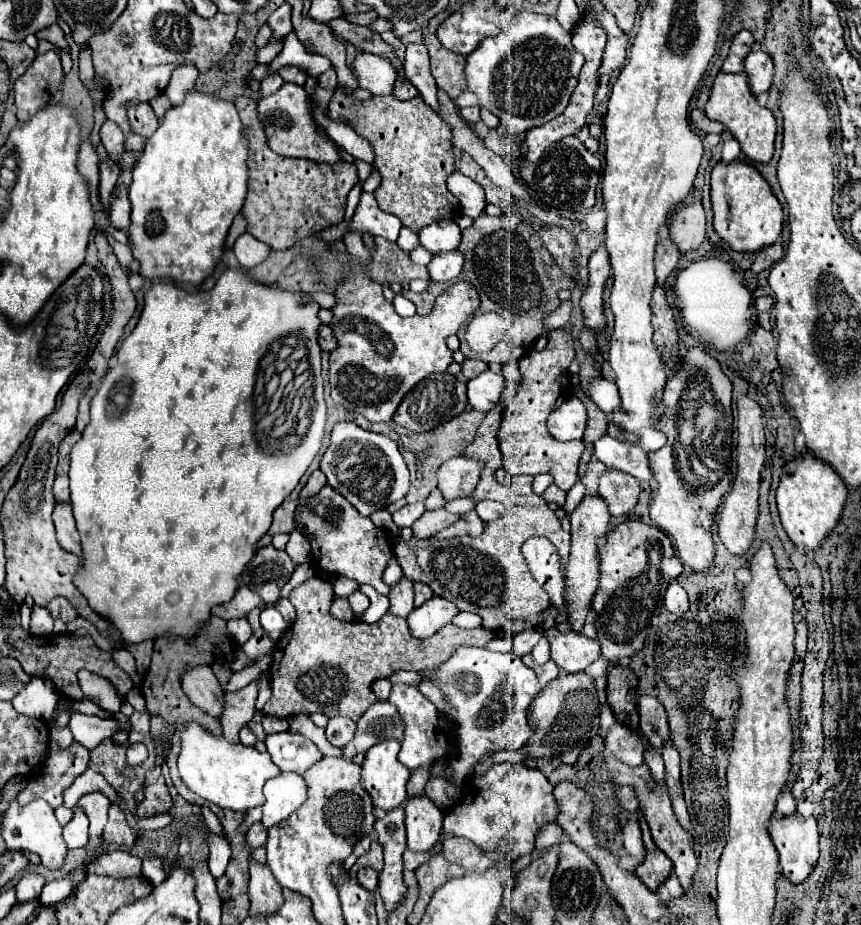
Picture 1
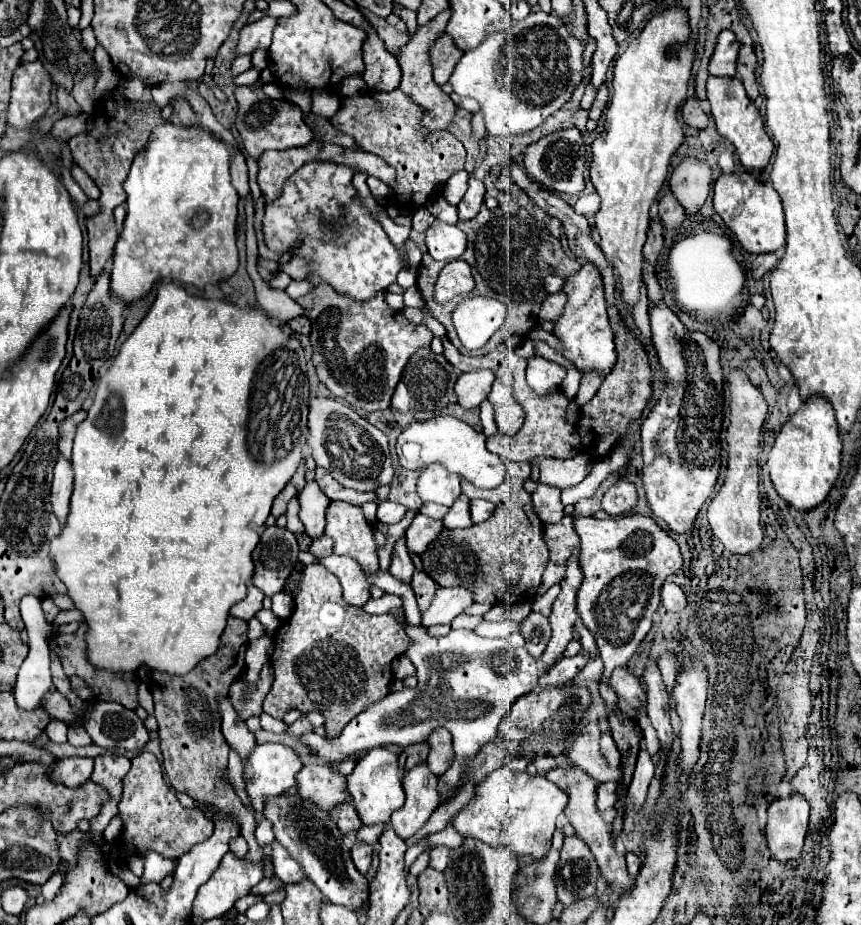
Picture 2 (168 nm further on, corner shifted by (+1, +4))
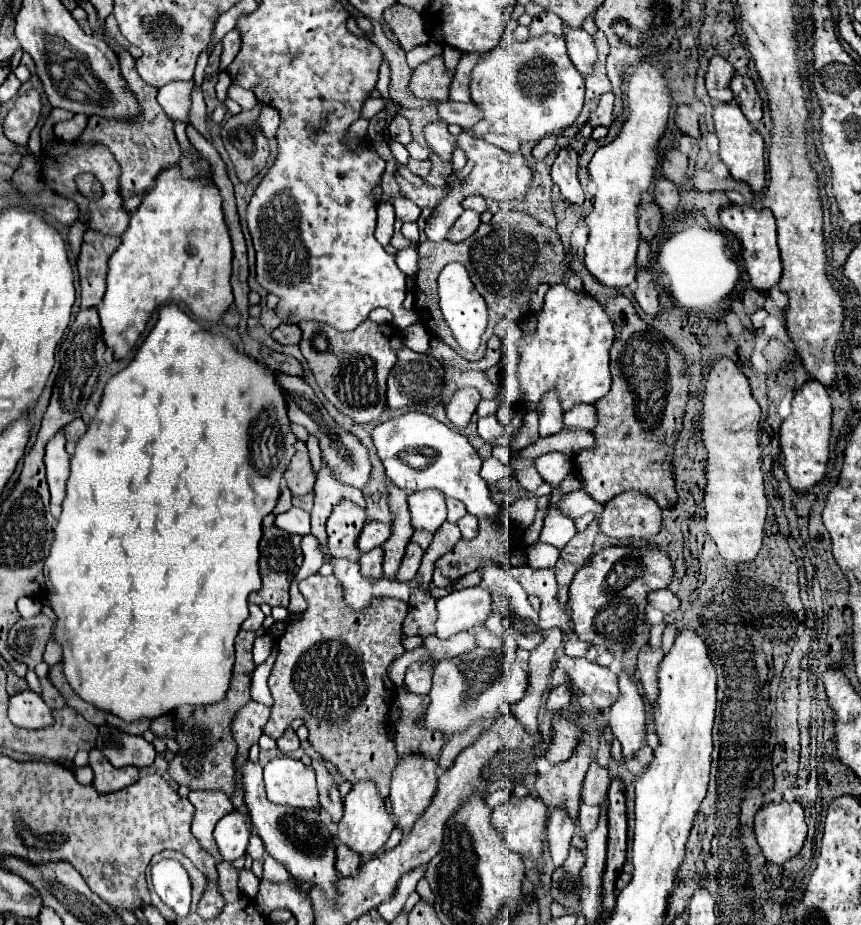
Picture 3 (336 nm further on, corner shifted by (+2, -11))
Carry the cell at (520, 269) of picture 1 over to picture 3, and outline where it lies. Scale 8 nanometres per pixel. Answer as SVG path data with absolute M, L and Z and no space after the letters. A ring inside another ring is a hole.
M507 210L493 214L489 224L481 224L477 232L467 238L465 242L453 244L453 242L441 242L433 244L431 240L419 244L417 252L421 254L421 268L417 270L417 282L415 282L415 314L427 328L427 332L445 342L449 348L453 348L461 358L465 360L477 360L479 352L465 352L459 348L457 340L453 340L449 326L443 320L441 308L439 308L439 296L437 294L437 276L441 268L449 262L459 262L467 268L471 282L475 284L475 290L485 298L489 308L489 336L497 324L499 318L507 316L507 296L511 294L511 318L521 320L529 312L529 296L533 288L539 284L561 284L563 280L563 244L559 240L559 234L541 222L537 222L533 216L521 212L521 210Z

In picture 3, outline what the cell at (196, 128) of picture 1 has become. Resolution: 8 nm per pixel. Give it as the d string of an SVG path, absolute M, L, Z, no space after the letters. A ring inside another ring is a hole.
M177 168L163 170L157 182L143 196L141 206L133 212L129 228L121 236L121 246L109 258L107 292L99 306L99 320L103 330L105 346L113 350L113 358L121 360L135 346L137 338L147 326L153 310L163 306L163 302L183 302L199 318L211 324L219 322L225 310L233 304L231 290L231 260L233 246L221 210L221 196L217 186L209 186L203 180L187 180Z

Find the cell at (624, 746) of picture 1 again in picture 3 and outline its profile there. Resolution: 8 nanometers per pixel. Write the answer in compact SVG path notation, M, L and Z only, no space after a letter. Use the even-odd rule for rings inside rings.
M591 762L587 776L583 780L583 790L581 790L581 802L585 804L601 804L605 800L605 790L609 788L609 776L607 770Z

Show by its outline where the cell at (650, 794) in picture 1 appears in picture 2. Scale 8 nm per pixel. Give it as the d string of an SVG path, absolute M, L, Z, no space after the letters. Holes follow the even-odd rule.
M596 725L584 727L582 735L574 739L568 757L576 767L582 767L590 777L598 781L622 783L622 767L610 767L610 763L602 759L598 737L600 737L600 729Z

